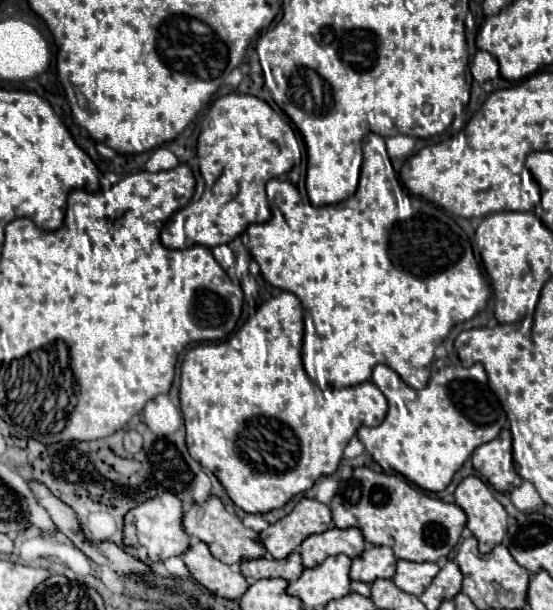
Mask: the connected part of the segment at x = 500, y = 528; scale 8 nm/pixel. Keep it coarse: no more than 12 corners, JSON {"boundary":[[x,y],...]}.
{"boundary":[[464,478],[456,504],[480,552],[506,536],[506,510],[478,478]]}

